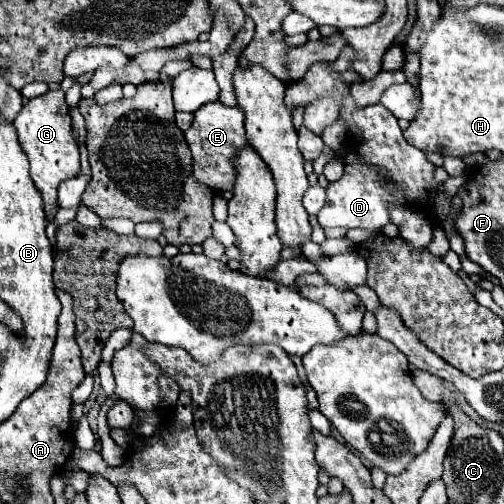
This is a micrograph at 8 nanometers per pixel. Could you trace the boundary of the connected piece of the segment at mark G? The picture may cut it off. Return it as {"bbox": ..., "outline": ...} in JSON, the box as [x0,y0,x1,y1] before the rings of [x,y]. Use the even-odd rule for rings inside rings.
{"bbox":[14,91,80,221],"outline":[[[48,91],[40,97],[24,103],[22,111],[14,119],[18,141],[30,161],[30,177],[44,197],[44,209],[48,221],[56,215],[56,191],[60,181],[76,177],[80,171],[80,151],[72,137],[72,119],[68,115],[68,105],[64,101],[64,91]]]}

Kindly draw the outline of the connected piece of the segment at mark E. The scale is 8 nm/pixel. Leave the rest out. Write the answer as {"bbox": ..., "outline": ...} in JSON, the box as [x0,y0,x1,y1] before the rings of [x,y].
{"bbox":[184,101,248,191],"outline":[[[218,101],[202,105],[194,113],[194,123],[188,131],[184,131],[186,143],[192,151],[194,159],[194,177],[198,183],[204,183],[206,187],[214,191],[230,191],[234,187],[234,167],[232,157],[248,145],[246,131],[244,131],[244,113],[238,107],[226,107]]]}

